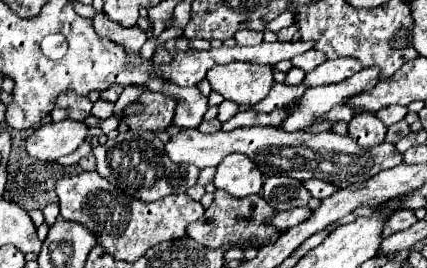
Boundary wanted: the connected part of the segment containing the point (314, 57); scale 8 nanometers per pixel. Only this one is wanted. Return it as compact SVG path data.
M312 49L312 51L306 51L306 53L298 55L298 57L294 57L294 59L292 59L292 65L298 67L298 69L302 69L304 73L310 73L314 67L318 67L318 65L324 63L324 61L326 61L324 53Z

